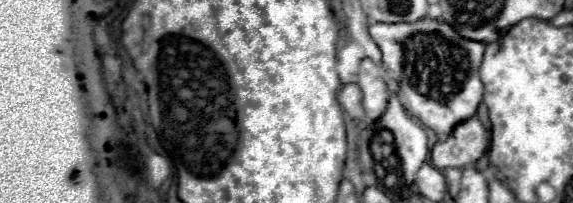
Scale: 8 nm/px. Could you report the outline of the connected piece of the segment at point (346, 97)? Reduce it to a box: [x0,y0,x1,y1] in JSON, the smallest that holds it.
[337,84,365,118]

